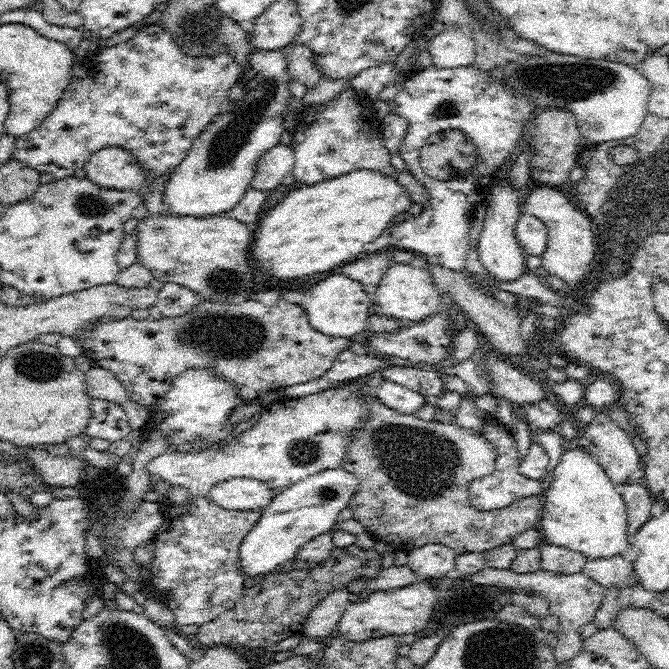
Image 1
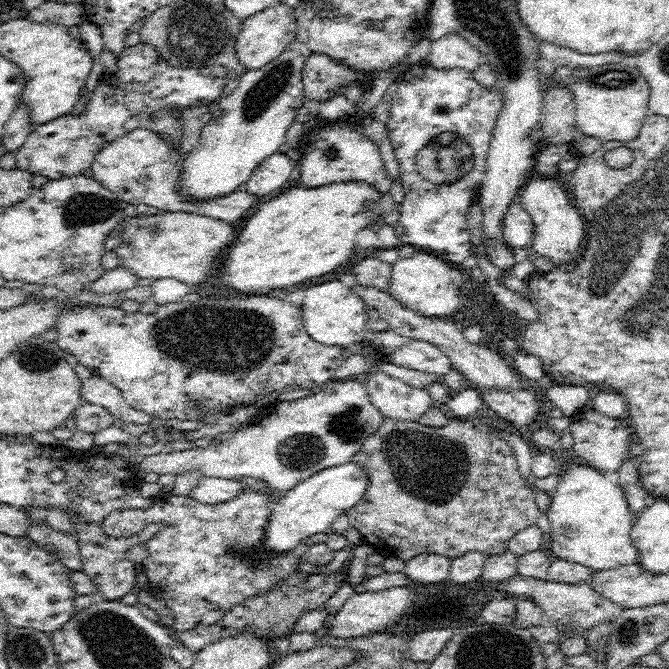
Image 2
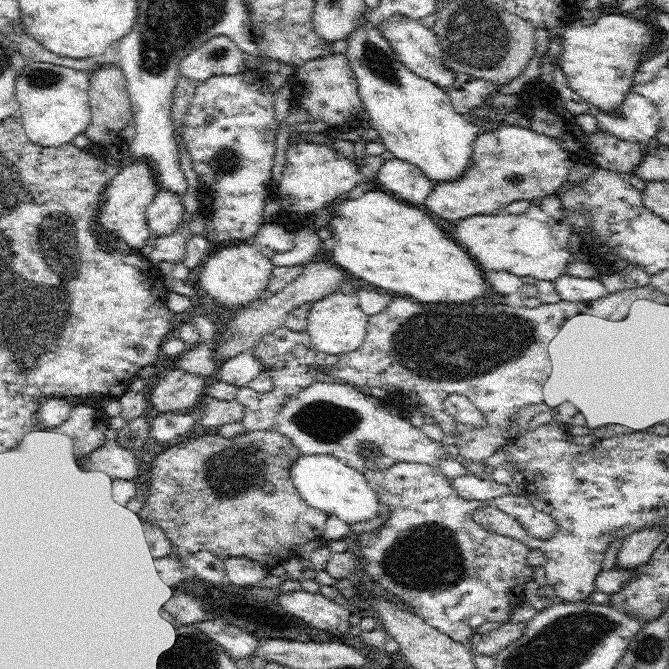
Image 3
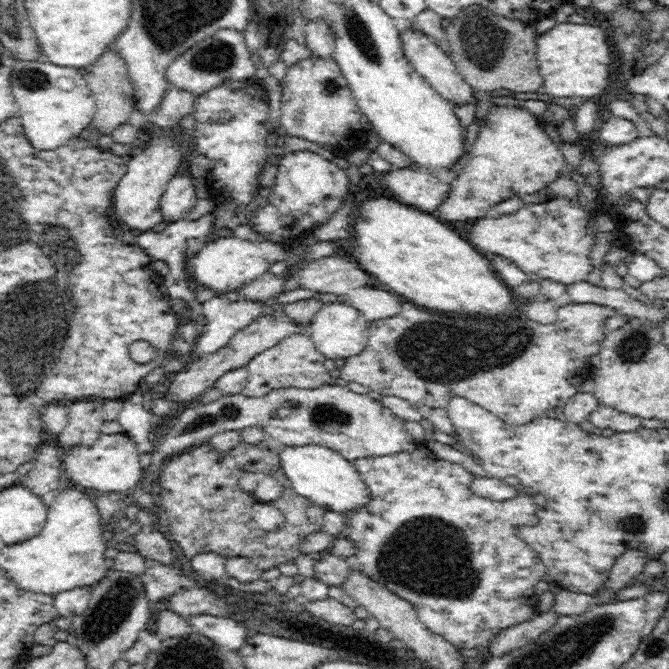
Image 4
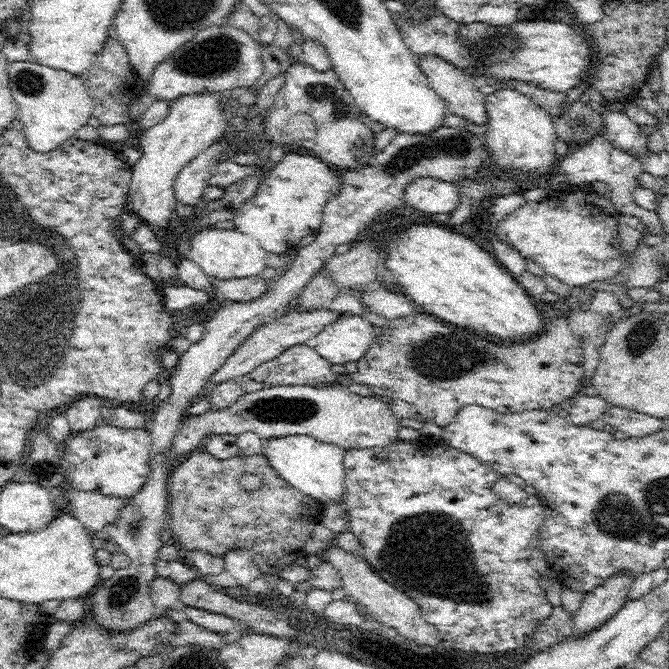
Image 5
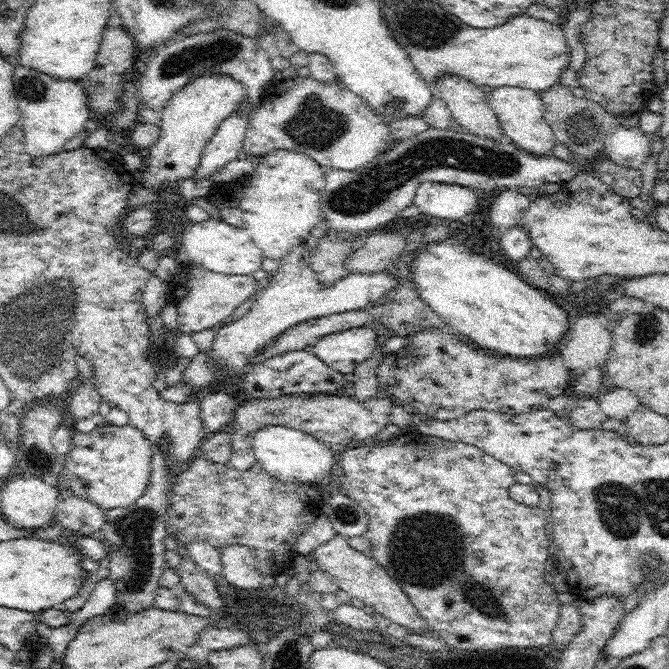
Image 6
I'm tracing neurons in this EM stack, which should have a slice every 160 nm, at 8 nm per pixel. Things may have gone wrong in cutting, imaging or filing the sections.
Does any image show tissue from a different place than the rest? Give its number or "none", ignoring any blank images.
none

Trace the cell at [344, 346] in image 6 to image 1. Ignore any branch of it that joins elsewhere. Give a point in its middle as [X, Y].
[338, 307]

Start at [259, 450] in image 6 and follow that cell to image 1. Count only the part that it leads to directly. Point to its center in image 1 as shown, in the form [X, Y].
[306, 509]

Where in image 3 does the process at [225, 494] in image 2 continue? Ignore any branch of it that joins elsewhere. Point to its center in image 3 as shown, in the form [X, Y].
[471, 487]

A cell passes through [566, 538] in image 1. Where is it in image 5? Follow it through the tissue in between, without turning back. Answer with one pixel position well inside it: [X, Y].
[58, 562]

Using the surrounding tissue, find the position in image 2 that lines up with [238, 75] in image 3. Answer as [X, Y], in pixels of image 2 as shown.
[430, 75]

